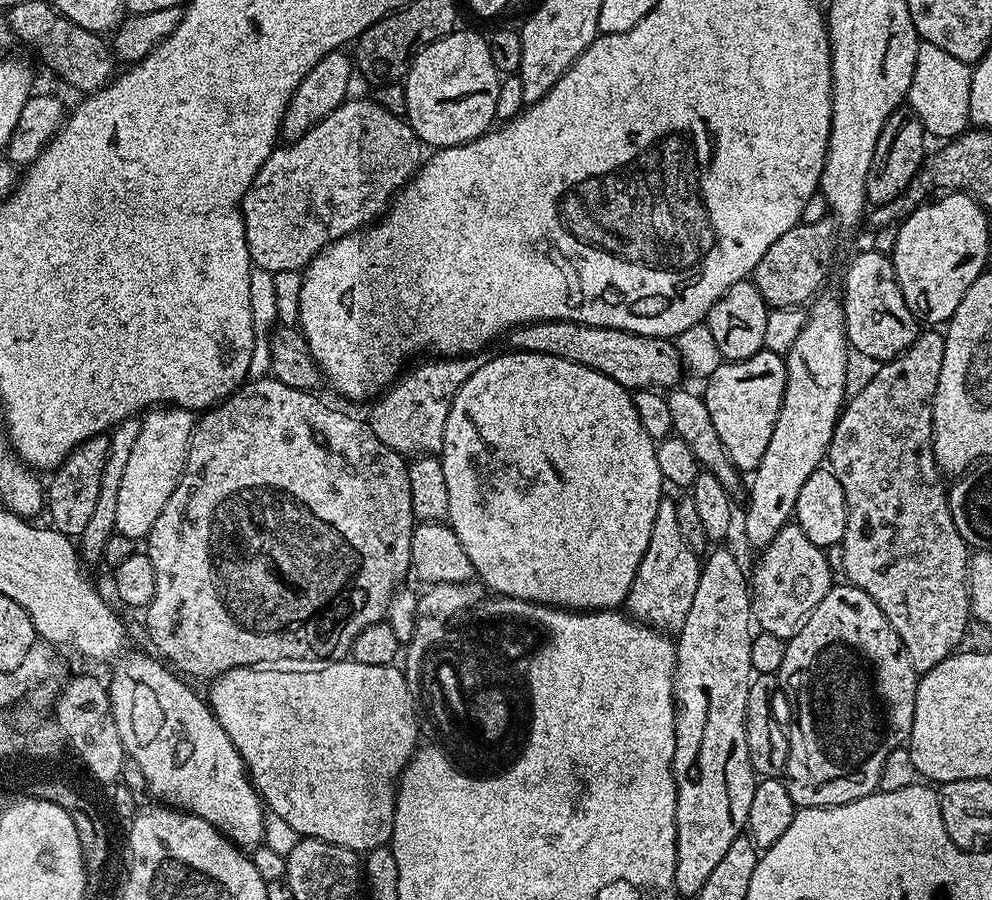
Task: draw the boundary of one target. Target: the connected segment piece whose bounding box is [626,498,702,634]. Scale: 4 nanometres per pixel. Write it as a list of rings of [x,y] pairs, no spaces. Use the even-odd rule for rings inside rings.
[[[661,499],[658,514],[654,514],[654,527],[650,530],[650,546],[646,546],[646,554],[642,554],[638,574],[634,574],[634,582],[628,591],[627,611],[640,623],[655,628],[657,632],[679,633],[680,627],[686,622],[686,614],[690,614],[690,606],[694,603],[701,567],[701,557],[690,550],[690,546],[686,546],[686,541],[682,539],[676,500]]]

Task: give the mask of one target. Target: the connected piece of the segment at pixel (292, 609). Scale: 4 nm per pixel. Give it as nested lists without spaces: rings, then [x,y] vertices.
[[[274,378],[249,379],[201,416],[204,417],[201,420],[199,417],[192,429],[184,473],[146,537],[146,551],[150,562],[154,562],[154,598],[142,612],[149,642],[173,669],[188,678],[215,678],[232,668],[272,666],[284,662],[280,660],[331,662],[345,659],[352,651],[357,634],[387,617],[384,615],[392,604],[392,591],[404,575],[409,575],[412,566],[410,538],[418,521],[414,506],[410,506],[410,478],[405,457],[376,438],[361,417],[359,420],[356,416],[347,416],[323,404],[311,391],[286,386],[286,382]]]

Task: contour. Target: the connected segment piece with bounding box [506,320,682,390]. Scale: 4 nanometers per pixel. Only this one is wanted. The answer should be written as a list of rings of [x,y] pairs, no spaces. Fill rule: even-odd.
[[[543,320],[511,329],[507,339],[509,349],[561,356],[570,362],[590,366],[590,370],[598,370],[598,374],[614,378],[614,382],[629,390],[672,390],[681,383],[680,352],[671,339],[662,336],[635,336],[633,332],[606,326],[590,326],[569,320]]]

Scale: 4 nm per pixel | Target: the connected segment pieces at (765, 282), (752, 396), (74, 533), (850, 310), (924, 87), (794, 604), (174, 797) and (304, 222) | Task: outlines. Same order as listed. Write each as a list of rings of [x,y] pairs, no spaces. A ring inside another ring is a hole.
[[[832,218],[809,224],[801,222],[786,230],[786,234],[782,234],[782,238],[778,238],[778,242],[774,242],[766,254],[762,254],[762,262],[758,262],[750,279],[769,309],[799,309],[823,289],[820,287],[828,276],[832,251],[836,248],[836,232],[838,233],[838,225]]]
[[[761,350],[745,360],[720,363],[703,385],[702,395],[714,421],[714,430],[718,430],[718,438],[722,438],[724,453],[741,473],[755,472],[766,454],[766,446],[770,446],[770,434],[774,434],[774,422],[778,422],[784,401],[787,373],[783,355]]]
[[[95,436],[82,442],[72,453],[63,460],[51,473],[52,481],[46,484],[46,516],[49,516],[51,527],[69,538],[79,538],[82,530],[90,522],[90,514],[94,514],[94,502],[98,502],[98,486],[102,478],[102,466],[108,453],[108,436]]]
[[[865,250],[849,262],[844,272],[842,303],[849,345],[875,362],[893,360],[895,356],[904,355],[917,338],[916,315],[910,306],[906,306],[906,298],[902,298],[902,290],[896,281],[894,266],[883,252]]]
[[[920,42],[907,103],[929,137],[955,139],[969,127],[971,81],[972,71],[968,64],[933,43]]]
[[[789,522],[778,530],[778,534],[768,543],[760,553],[760,561],[756,564],[756,569],[750,572],[750,595],[752,597],[752,618],[755,627],[761,632],[774,634],[774,638],[782,638],[786,642],[806,626],[810,614],[814,614],[814,606],[826,598],[826,594],[834,586],[832,580],[832,568],[828,565],[829,553],[823,548],[814,546],[806,534],[795,522]]]
[[[131,652],[121,655],[115,661],[112,681],[109,679],[106,684],[114,722],[124,743],[125,757],[138,762],[148,783],[148,792],[160,799],[157,801],[193,812],[198,818],[210,822],[210,826],[217,828],[241,849],[251,850],[257,847],[264,838],[266,805],[252,784],[240,751],[234,742],[230,742],[226,730],[222,730],[216,715],[208,707],[207,699],[201,693],[199,696],[188,685],[191,683],[187,679],[181,678],[155,655],[143,656],[140,652]]]
[[[349,98],[344,103],[338,105],[330,115],[322,118],[313,126],[305,136],[285,143],[283,146],[273,148],[270,158],[262,162],[258,174],[250,182],[250,190],[246,190],[244,203],[242,205],[242,215],[244,218],[244,229],[246,230],[246,242],[250,250],[250,258],[255,267],[262,270],[276,273],[278,271],[299,272],[308,267],[309,262],[322,251],[327,244],[333,244],[338,238],[342,238],[351,232],[359,232],[360,229],[369,227],[373,222],[380,219],[388,210],[388,205],[392,203],[397,192],[416,175],[416,169],[422,163],[422,145],[420,139],[414,134],[414,130],[409,126],[407,119],[403,116],[390,114],[390,110],[382,110],[382,106],[376,104],[375,99],[355,100]]]

